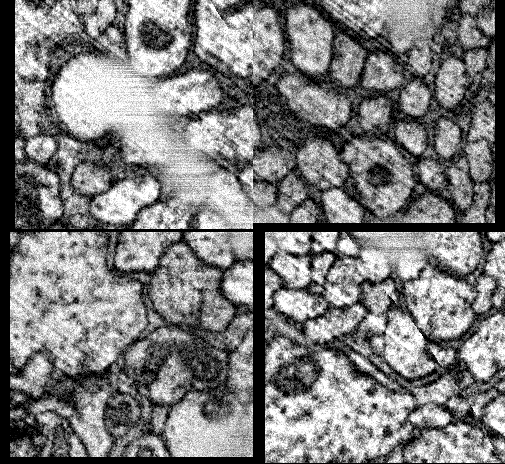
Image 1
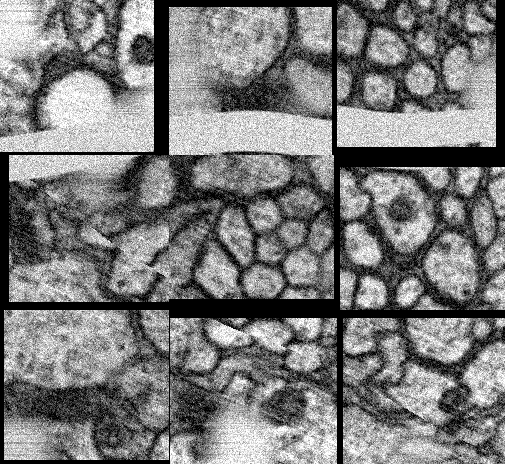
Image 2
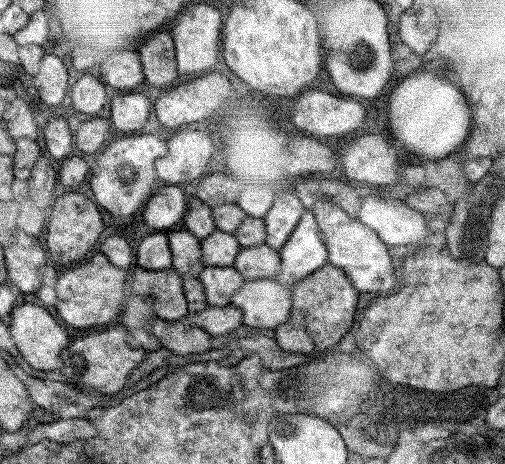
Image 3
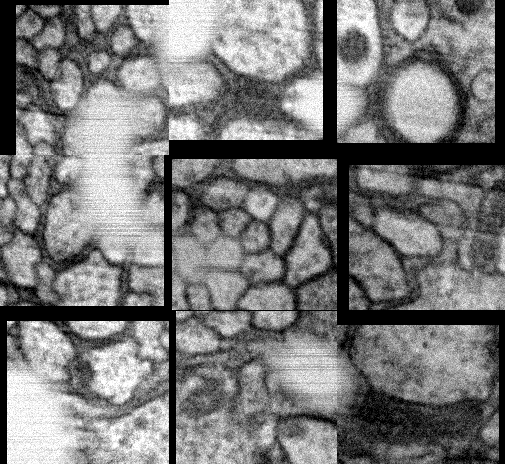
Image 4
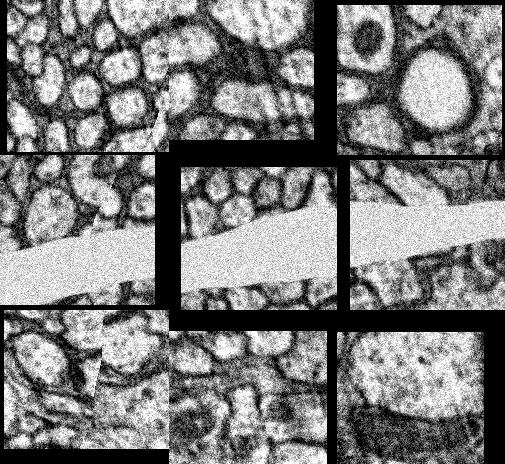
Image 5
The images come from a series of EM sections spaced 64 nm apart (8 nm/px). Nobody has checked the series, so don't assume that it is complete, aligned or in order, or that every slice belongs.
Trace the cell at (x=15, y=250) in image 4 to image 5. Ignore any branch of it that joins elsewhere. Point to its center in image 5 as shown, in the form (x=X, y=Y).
(x=4, y=246)

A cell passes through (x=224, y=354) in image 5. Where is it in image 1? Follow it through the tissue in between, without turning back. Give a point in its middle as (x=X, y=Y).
(x=301, y=305)

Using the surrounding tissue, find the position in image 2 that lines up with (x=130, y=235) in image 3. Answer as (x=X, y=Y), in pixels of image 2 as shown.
(x=395, y=275)

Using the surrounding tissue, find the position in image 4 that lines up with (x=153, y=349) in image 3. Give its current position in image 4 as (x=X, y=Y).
(x=159, y=360)

